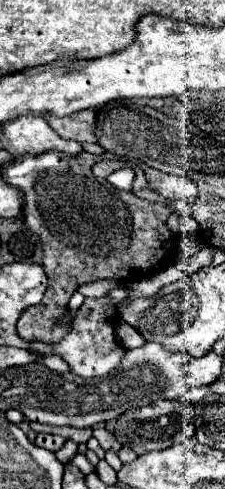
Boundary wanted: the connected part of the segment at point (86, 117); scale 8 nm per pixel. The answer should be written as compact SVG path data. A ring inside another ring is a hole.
M83 111L83 113L73 113L71 117L45 117L51 125L51 129L61 137L61 139L73 139L79 143L95 143L95 117L97 111Z

